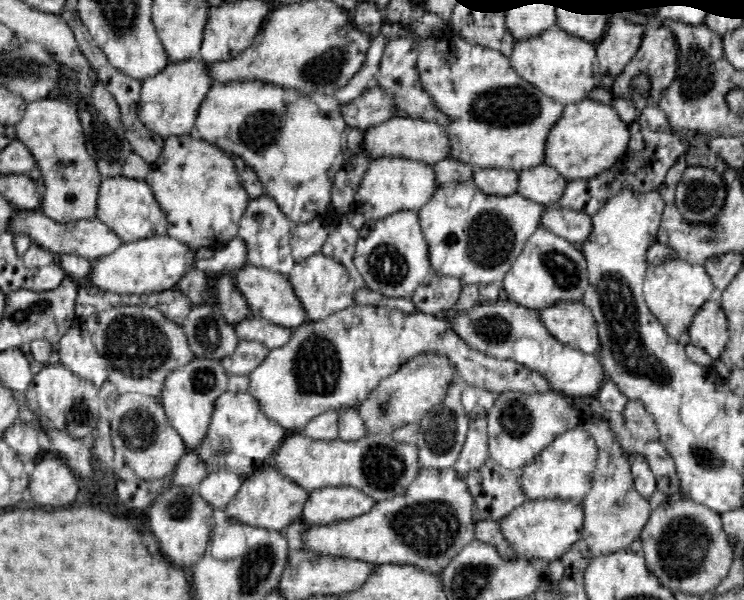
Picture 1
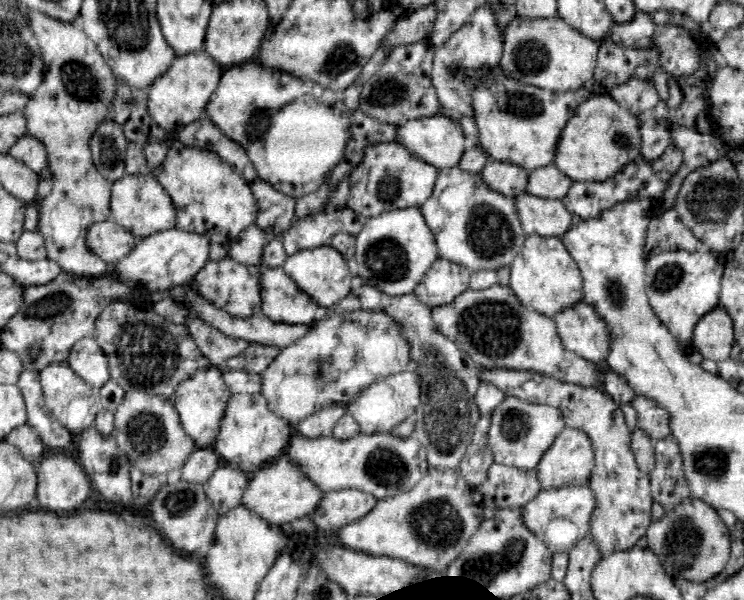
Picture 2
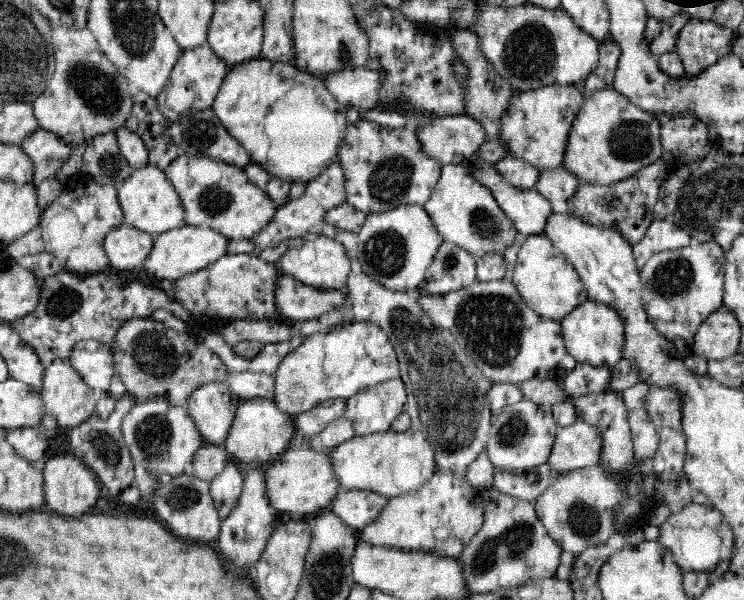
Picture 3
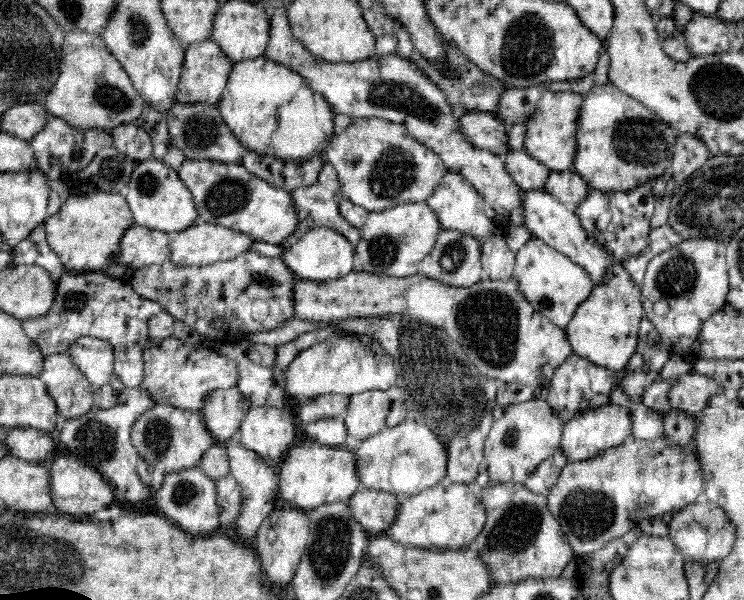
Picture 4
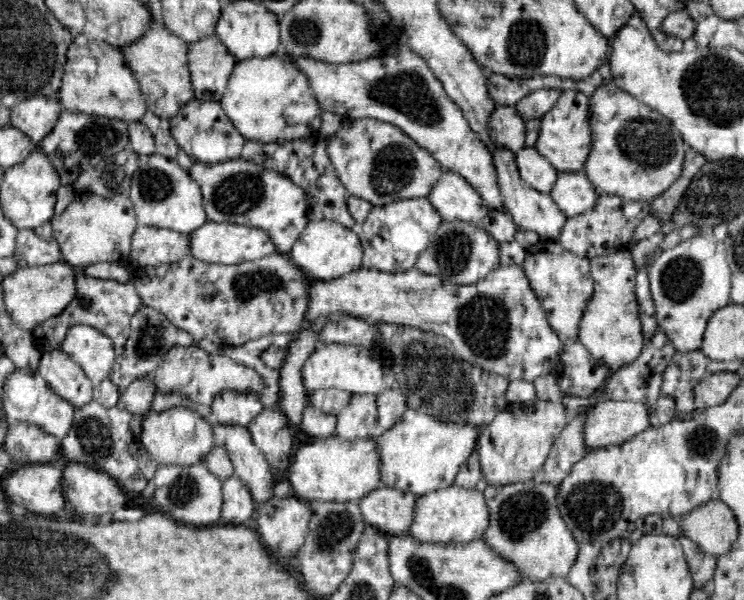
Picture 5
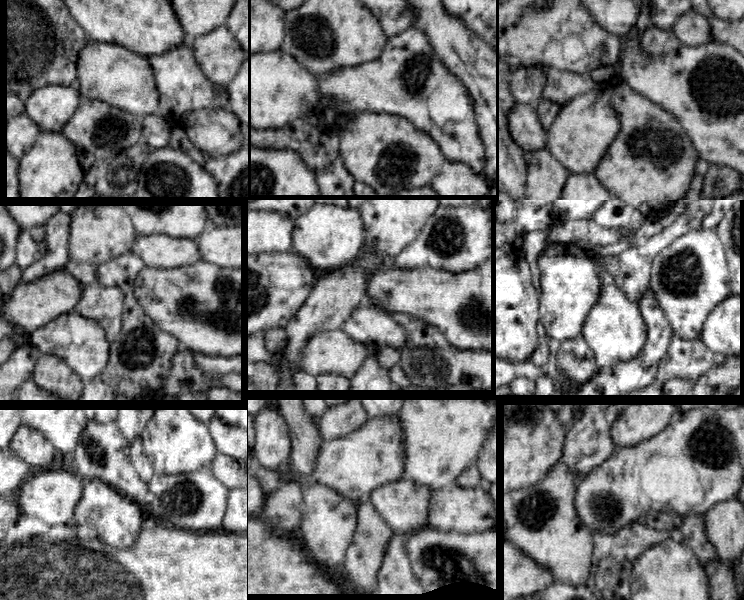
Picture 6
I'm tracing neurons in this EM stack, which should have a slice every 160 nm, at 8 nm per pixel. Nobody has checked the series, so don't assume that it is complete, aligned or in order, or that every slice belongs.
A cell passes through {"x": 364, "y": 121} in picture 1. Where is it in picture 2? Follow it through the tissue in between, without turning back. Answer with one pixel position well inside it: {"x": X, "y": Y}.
{"x": 402, "y": 90}

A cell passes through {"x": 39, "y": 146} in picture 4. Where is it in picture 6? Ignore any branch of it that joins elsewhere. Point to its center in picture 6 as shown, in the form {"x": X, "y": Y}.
{"x": 98, "y": 129}

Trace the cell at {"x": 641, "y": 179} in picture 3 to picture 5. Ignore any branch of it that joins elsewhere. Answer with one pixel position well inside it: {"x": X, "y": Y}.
{"x": 609, "y": 228}

